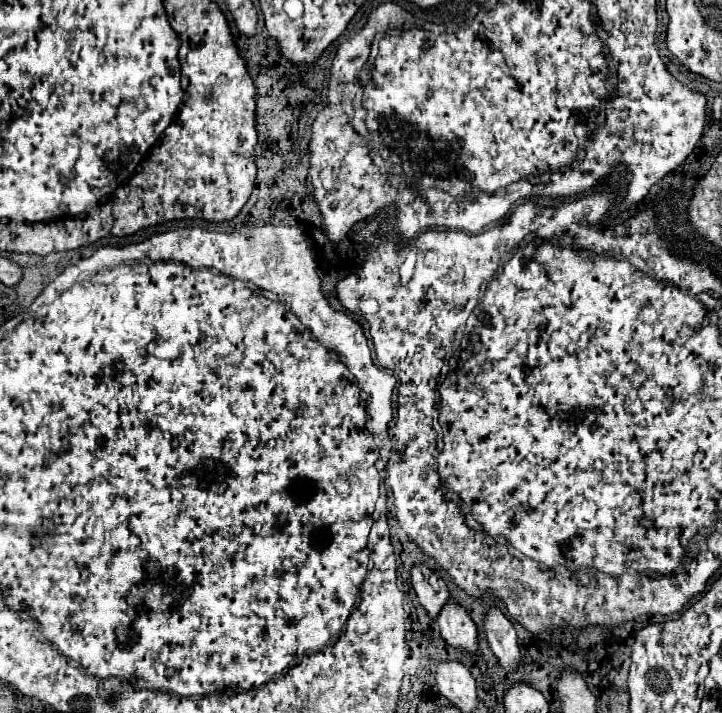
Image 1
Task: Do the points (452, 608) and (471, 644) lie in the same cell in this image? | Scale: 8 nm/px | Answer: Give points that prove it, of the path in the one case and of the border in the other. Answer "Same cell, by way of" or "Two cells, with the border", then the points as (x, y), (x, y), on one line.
Same cell, by way of (453, 618)

